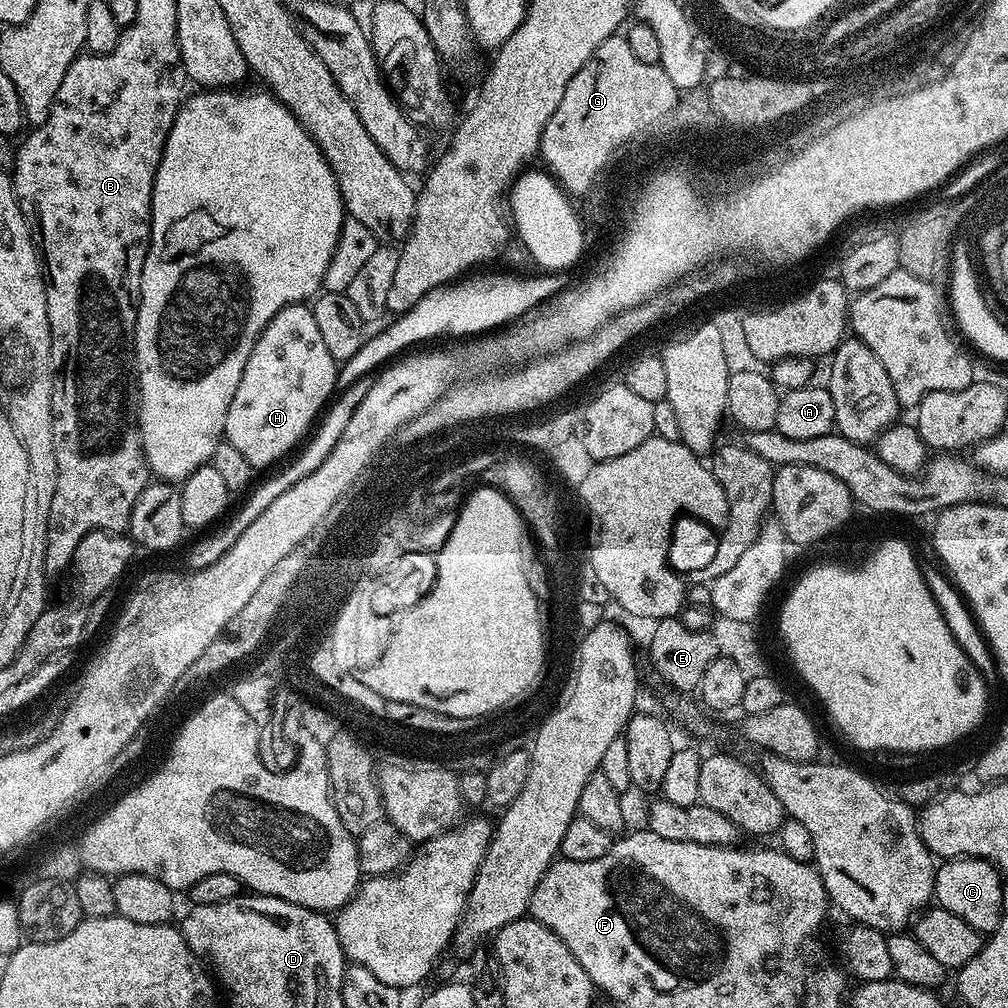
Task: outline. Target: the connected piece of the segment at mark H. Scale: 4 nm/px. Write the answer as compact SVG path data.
M304 302L287 304L278 310L278 314L274 314L274 318L254 342L250 358L246 358L242 382L238 382L238 390L234 390L234 402L230 402L230 410L226 414L224 440L245 456L252 469L270 467L275 460L282 459L304 435L309 435L308 427L313 423L312 428L317 423L318 417L333 399L332 391L337 391L337 371L338 361L330 354L330 350L326 350L326 342L322 342L322 333L314 322L311 307Z

